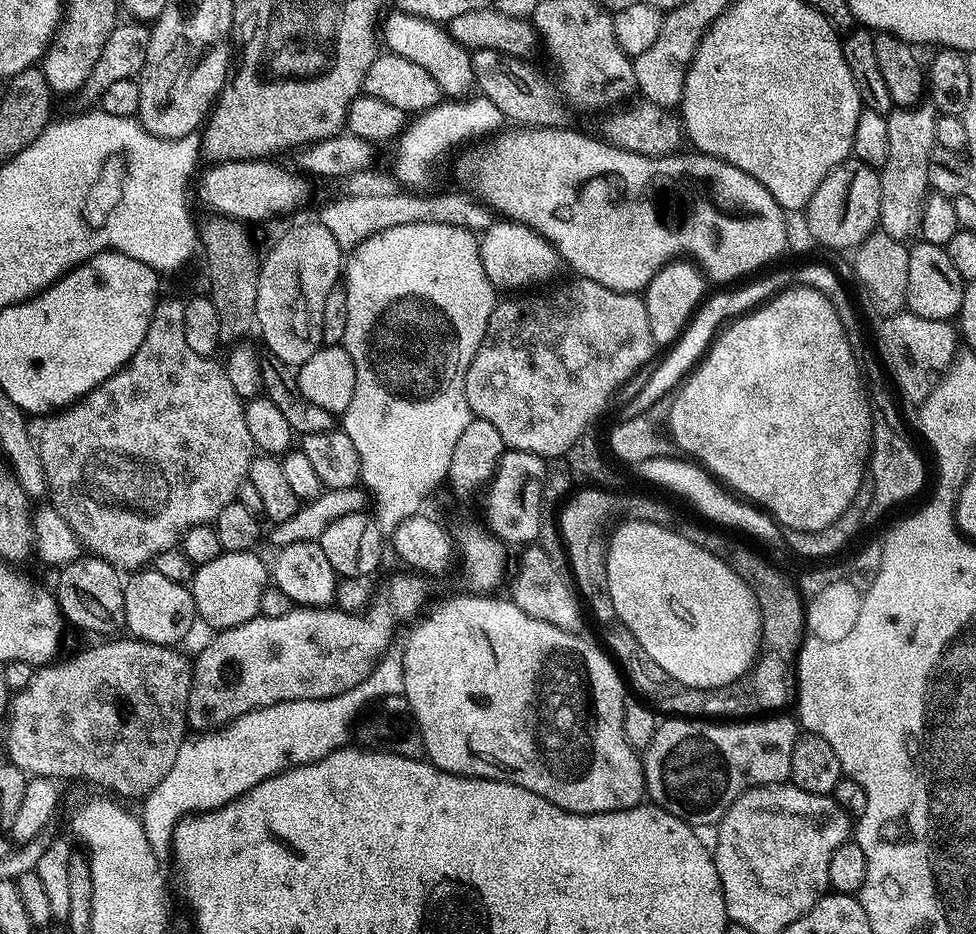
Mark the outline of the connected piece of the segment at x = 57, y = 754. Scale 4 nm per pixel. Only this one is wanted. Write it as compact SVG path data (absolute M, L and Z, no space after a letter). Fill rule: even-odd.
M108 638L103 642L96 642L100 644L78 653L77 656L68 656L65 660L57 659L55 662L49 662L33 671L30 682L13 695L16 697L13 698L12 705L8 708L8 721L4 724L4 748L8 751L7 763L18 766L18 770L28 773L29 777L48 776L57 782L63 781L63 776L85 776L86 779L101 784L108 791L105 793L116 798L123 798L125 801L136 799L139 801L148 796L150 790L154 790L154 786L158 786L158 782L162 782L162 778L166 778L170 766L174 766L174 758L178 758L178 750L184 745L186 739L188 695L192 685L193 661L189 657L187 660L179 652L181 649L176 646L151 644L135 638L116 639L120 638Z

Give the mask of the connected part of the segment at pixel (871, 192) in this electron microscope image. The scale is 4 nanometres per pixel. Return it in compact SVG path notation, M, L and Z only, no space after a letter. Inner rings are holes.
M849 158L843 160L826 178L822 186L814 190L806 209L808 232L821 244L821 249L855 250L871 232L877 231L880 223L880 174L877 169L866 166L861 160Z

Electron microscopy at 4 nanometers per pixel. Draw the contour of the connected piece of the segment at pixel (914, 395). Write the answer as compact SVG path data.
M907 310L893 312L883 319L876 328L876 348L880 351L880 360L884 363L885 370L892 375L897 390L913 406L919 406L957 359L957 329L949 321L918 318L918 314Z

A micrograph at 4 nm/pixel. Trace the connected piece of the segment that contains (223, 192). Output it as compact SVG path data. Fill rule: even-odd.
M269 159L262 160L225 160L213 163L204 173L199 173L196 196L212 212L229 216L229 221L268 220L292 208L308 194L309 181L303 175L284 174L272 166Z

